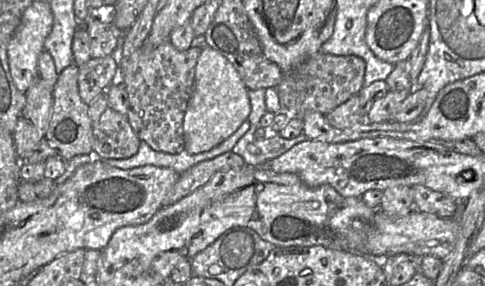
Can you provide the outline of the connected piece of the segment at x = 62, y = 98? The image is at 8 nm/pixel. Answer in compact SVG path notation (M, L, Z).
M71 65L58 74L53 90L52 112L44 137L65 160L71 160L77 155L89 154L93 149L91 118L88 114L88 105L79 95L78 73L79 67Z

